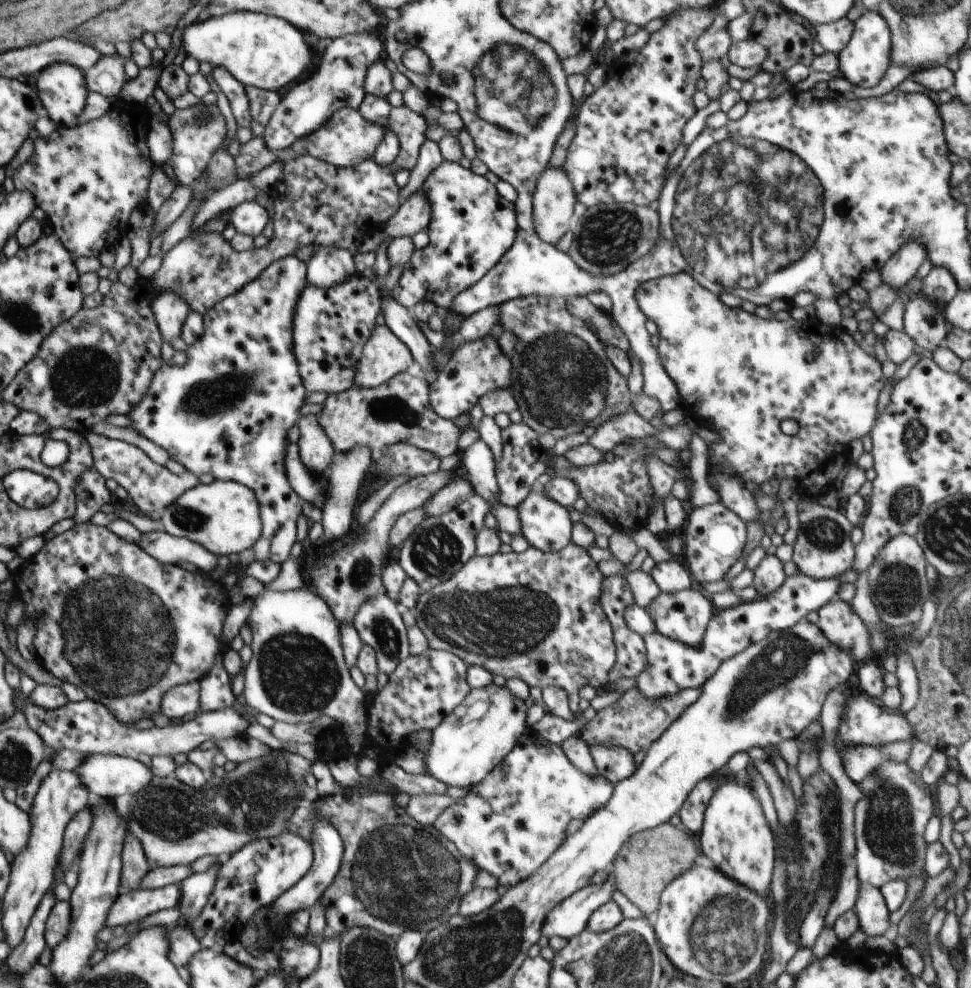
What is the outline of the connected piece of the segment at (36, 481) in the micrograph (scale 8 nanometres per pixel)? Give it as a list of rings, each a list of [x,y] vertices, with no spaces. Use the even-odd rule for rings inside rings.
[[[25,469],[6,474],[3,483],[12,502],[29,510],[53,504],[59,494],[58,484],[52,478]]]

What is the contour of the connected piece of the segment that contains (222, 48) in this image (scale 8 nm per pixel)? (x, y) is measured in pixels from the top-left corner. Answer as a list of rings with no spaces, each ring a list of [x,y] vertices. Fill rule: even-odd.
[[[238,11],[223,16],[210,17],[204,22],[196,21],[190,26],[186,26],[182,32],[181,47],[184,48],[187,56],[196,58],[198,64],[208,62],[213,67],[222,66],[244,87],[254,86],[277,93],[280,88],[286,88],[292,82],[303,81],[305,78],[302,76],[310,64],[310,48],[304,40],[302,31],[282,18],[250,11]]]

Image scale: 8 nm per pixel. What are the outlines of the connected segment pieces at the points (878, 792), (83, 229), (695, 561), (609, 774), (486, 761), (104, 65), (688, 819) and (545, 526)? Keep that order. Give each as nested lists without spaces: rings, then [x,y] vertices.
[[[884,762],[870,776],[860,782],[862,798],[854,806],[856,871],[859,883],[882,888],[890,880],[923,878],[924,856],[927,844],[924,830],[928,820],[936,814],[935,800],[921,778],[918,778],[907,762]]]
[[[112,108],[109,112],[87,123],[72,127],[56,127],[48,137],[34,139],[34,152],[27,162],[13,174],[14,187],[34,194],[36,207],[46,213],[50,229],[63,240],[64,246],[77,257],[98,257],[102,248],[114,246],[124,234],[120,230],[128,228],[128,218],[146,202],[146,192],[150,189],[154,173],[154,162],[150,160],[146,134],[138,134],[134,126],[128,126],[122,112]]]
[[[721,501],[689,509],[685,526],[680,532],[685,543],[681,560],[684,565],[688,564],[690,574],[702,584],[723,580],[728,570],[739,560],[747,542],[747,524]]]
[[[604,742],[588,744],[588,748],[596,770],[601,776],[606,776],[608,782],[616,785],[636,772],[634,754],[630,750],[620,746],[604,746]]]
[[[491,683],[472,689],[455,710],[444,716],[442,724],[432,730],[430,750],[424,751],[426,774],[449,787],[469,789],[478,786],[506,754],[516,746],[518,738],[529,729],[526,725],[527,706],[505,686]]]
[[[103,56],[86,72],[88,90],[118,100],[120,90],[127,82],[125,61],[121,56]]]
[[[708,777],[700,781],[688,794],[684,805],[680,808],[679,815],[684,829],[690,834],[696,835],[701,833],[704,812],[708,807],[712,794],[716,792],[716,788],[720,784],[720,778]]]
[[[530,492],[530,496],[523,503],[516,506],[520,518],[521,535],[528,541],[530,547],[542,552],[559,552],[571,543],[572,522],[566,507],[548,498],[544,492]]]

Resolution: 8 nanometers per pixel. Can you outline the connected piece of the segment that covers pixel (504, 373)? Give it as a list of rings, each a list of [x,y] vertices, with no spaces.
[[[489,333],[476,342],[458,346],[458,350],[454,351],[444,368],[438,372],[438,378],[429,384],[430,408],[441,418],[455,421],[460,414],[472,410],[484,394],[488,394],[490,390],[510,389],[510,384],[512,384],[510,357],[504,355],[496,338],[492,338]]]

